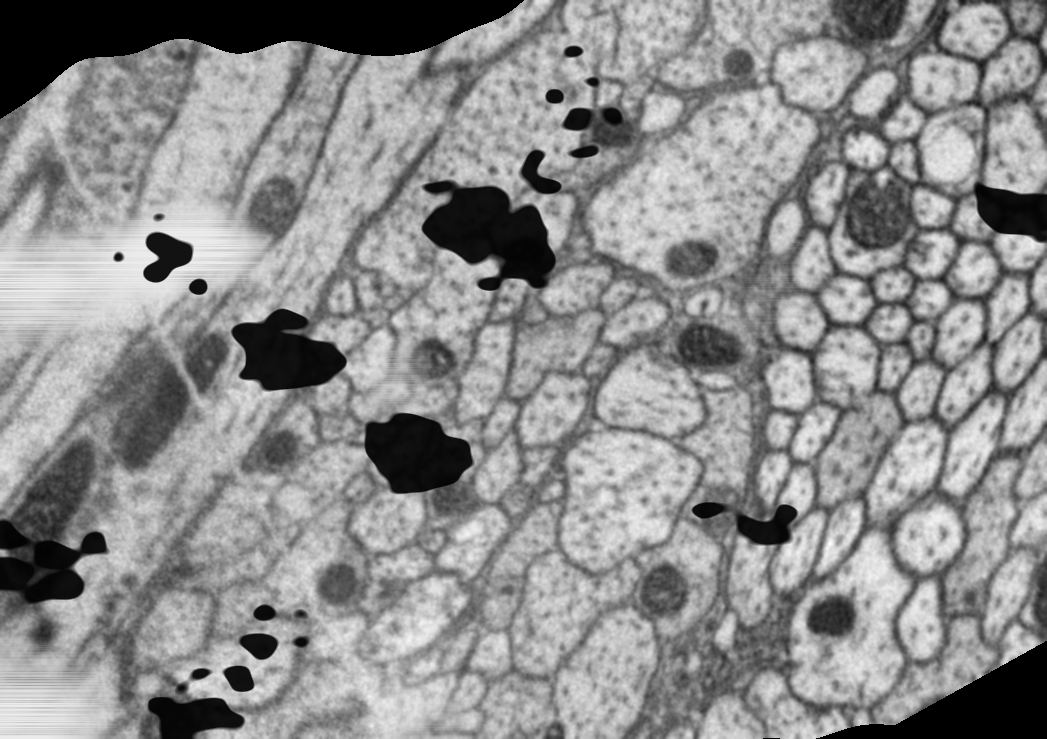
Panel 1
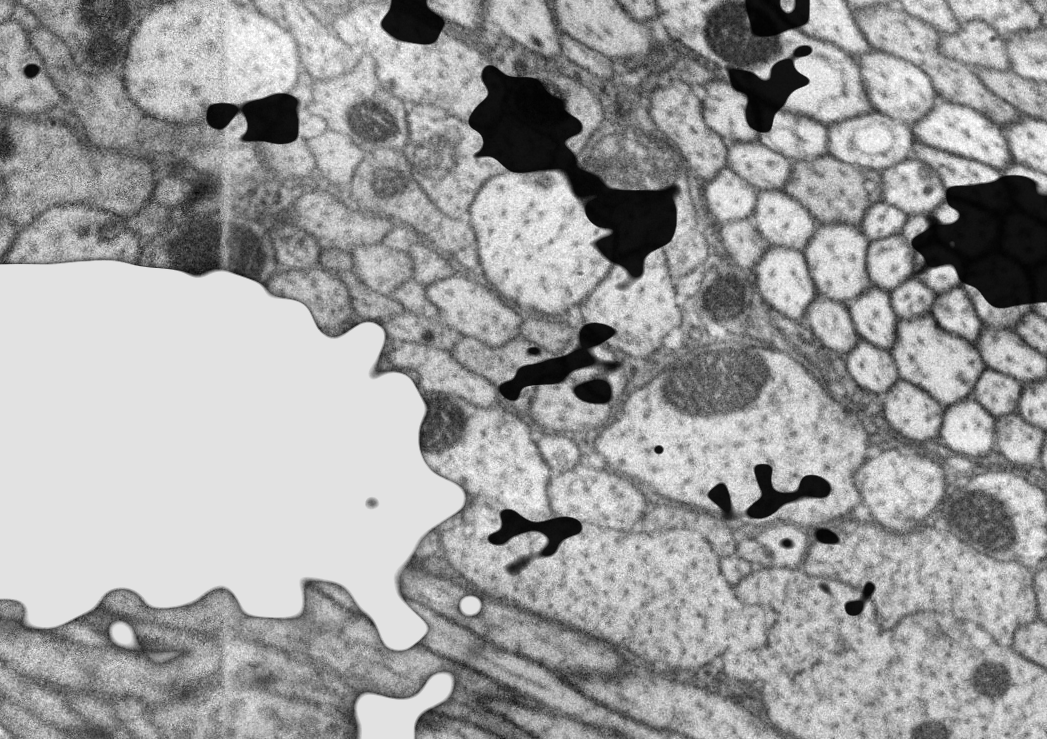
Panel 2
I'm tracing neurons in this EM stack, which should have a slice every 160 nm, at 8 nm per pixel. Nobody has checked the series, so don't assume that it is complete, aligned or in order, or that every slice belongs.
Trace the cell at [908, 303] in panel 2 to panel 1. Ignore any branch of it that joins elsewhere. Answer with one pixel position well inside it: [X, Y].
[893, 285]

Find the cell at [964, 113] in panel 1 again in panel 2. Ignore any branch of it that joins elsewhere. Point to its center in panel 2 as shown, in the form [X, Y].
[1039, 406]

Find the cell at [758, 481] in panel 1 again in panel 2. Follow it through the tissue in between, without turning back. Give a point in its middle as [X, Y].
[727, 198]

